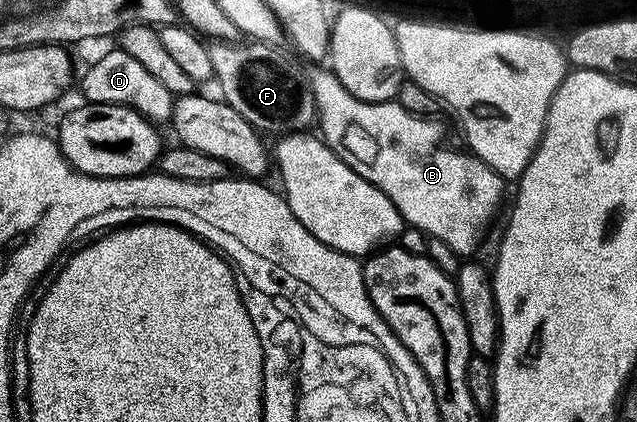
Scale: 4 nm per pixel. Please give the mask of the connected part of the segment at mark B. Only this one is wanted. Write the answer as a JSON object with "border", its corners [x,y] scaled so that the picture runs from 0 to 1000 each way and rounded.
{"border":[[[493,161],[485,168],[487,206],[490,209],[490,227],[493,230],[493,258],[496,263],[496,294],[502,310],[502,325],[507,336],[516,346],[534,379],[540,379],[540,389],[546,389],[546,398],[553,398],[565,417],[571,417],[571,427],[578,427],[590,445],[597,445],[597,455],[603,455],[609,464],[609,474],[615,474],[615,483],[622,483],[622,493],[631,507],[633,528],[650,536],[655,545],[662,545],[675,564],[684,569],[697,569],[697,578],[703,578],[703,588],[710,588],[710,597],[716,597],[721,607],[738,607],[744,590],[757,573],[757,562],[763,555],[763,543],[769,536],[769,524],[776,517],[776,505],[782,498],[782,486],[788,479],[788,441],[791,427],[772,400],[766,389],[760,389],[754,377],[744,372],[736,360],[724,365],[719,355],[705,355],[703,348],[694,346],[694,308],[684,291],[675,289],[673,277],[658,275],[636,261],[623,237],[609,242],[573,242],[559,227],[553,227],[553,218],[546,218],[546,209],[540,209],[540,199],[534,199],[534,190],[526,180],[523,164],[499,166],[505,161]]]}

